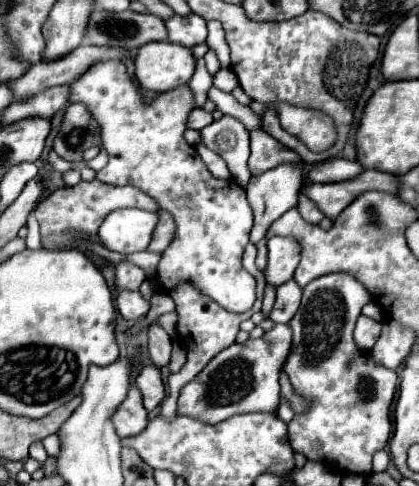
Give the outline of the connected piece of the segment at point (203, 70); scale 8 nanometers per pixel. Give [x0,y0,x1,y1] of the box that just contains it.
[188,58,213,108]

